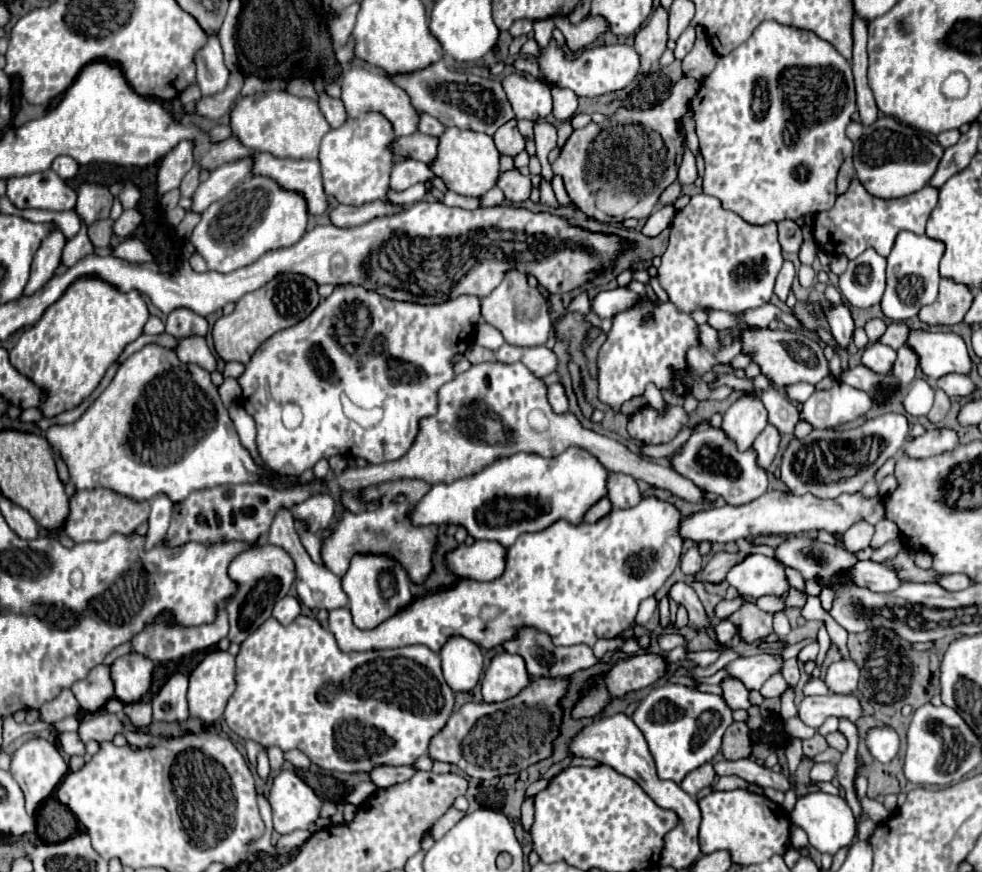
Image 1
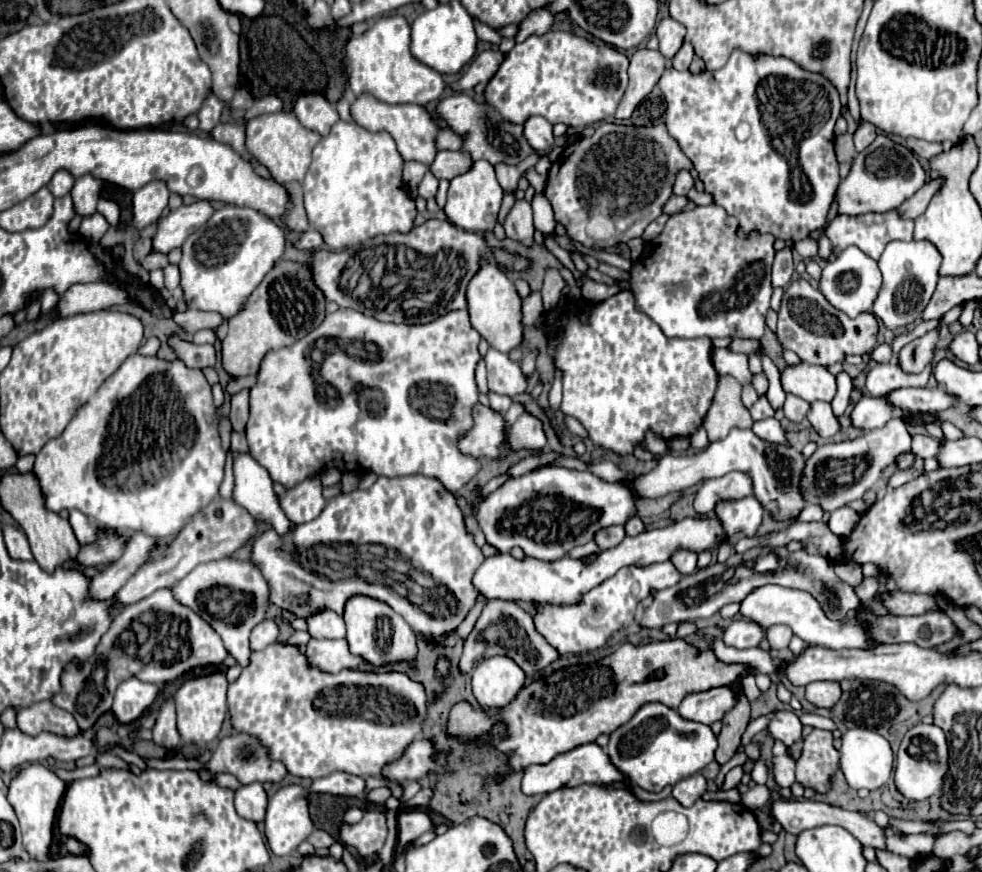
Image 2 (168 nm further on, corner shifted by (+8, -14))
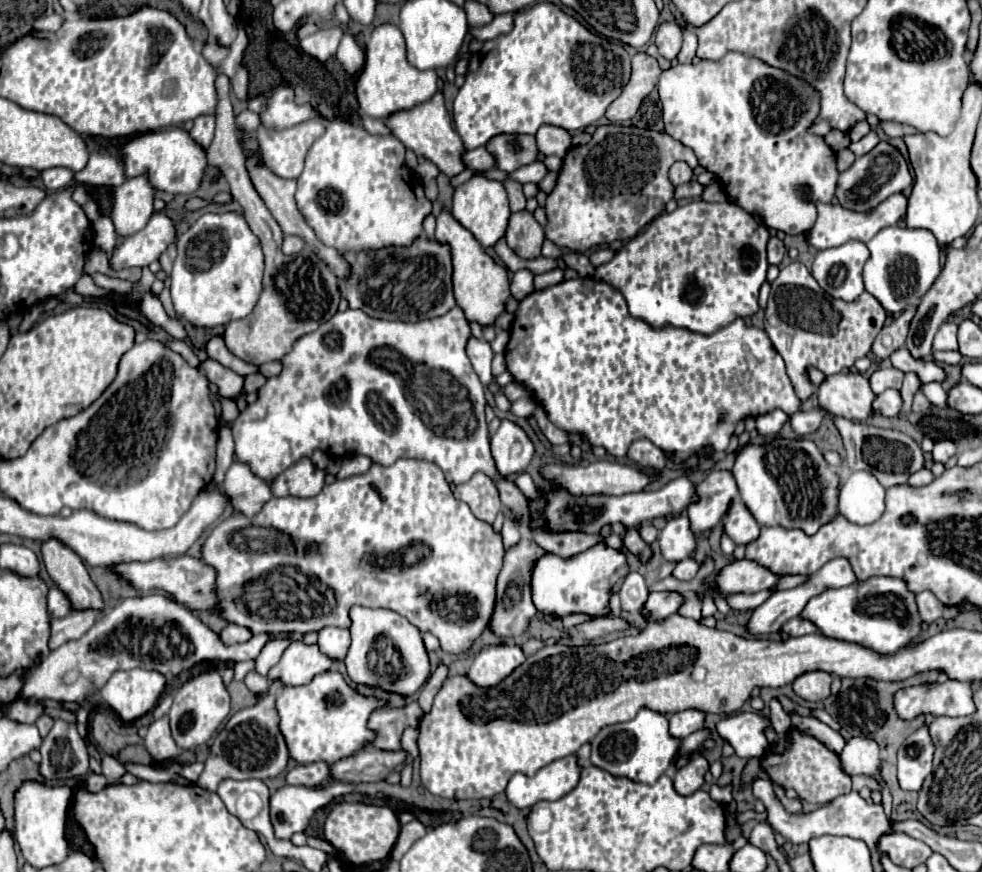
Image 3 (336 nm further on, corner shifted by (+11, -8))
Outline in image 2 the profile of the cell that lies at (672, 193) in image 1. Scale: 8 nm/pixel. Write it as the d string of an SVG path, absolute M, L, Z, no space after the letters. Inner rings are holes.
M673 195L673 197L667 201L667 205L663 207L663 211L665 211L667 215L673 215L673 213L679 213L681 209L685 209L687 203L689 203L687 197L677 197L677 195Z

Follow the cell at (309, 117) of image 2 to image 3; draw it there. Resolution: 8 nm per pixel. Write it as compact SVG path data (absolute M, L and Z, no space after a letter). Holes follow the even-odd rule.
M278 87L270 99L268 111L260 115L260 121L266 127L286 129L286 127L294 127L302 121L308 121L312 117L314 117L312 105L308 105L308 103L296 105L294 103L294 91L290 87Z

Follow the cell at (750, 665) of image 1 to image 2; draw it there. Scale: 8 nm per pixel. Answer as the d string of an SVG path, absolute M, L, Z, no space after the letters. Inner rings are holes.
M717 687L703 693L691 693L683 699L677 713L683 719L711 725L735 705L735 691L737 687Z

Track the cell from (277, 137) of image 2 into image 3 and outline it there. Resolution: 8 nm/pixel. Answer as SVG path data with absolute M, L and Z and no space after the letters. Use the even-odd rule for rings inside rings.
M310 119L290 129L270 129L260 125L256 131L264 163L284 179L298 179L310 145L324 133L322 119Z

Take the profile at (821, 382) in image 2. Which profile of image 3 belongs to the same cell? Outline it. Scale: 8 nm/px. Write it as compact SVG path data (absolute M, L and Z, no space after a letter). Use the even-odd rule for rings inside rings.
M860 373L826 375L818 385L818 393L820 405L832 415L844 415L846 419L862 421L872 413L870 403L874 393L868 385L868 379Z

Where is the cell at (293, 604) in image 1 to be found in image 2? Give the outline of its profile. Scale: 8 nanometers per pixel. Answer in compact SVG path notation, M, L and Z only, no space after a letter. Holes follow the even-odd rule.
M265 619L253 627L253 635L249 635L251 651L263 651L269 643L275 643L279 637L279 627L273 619Z

